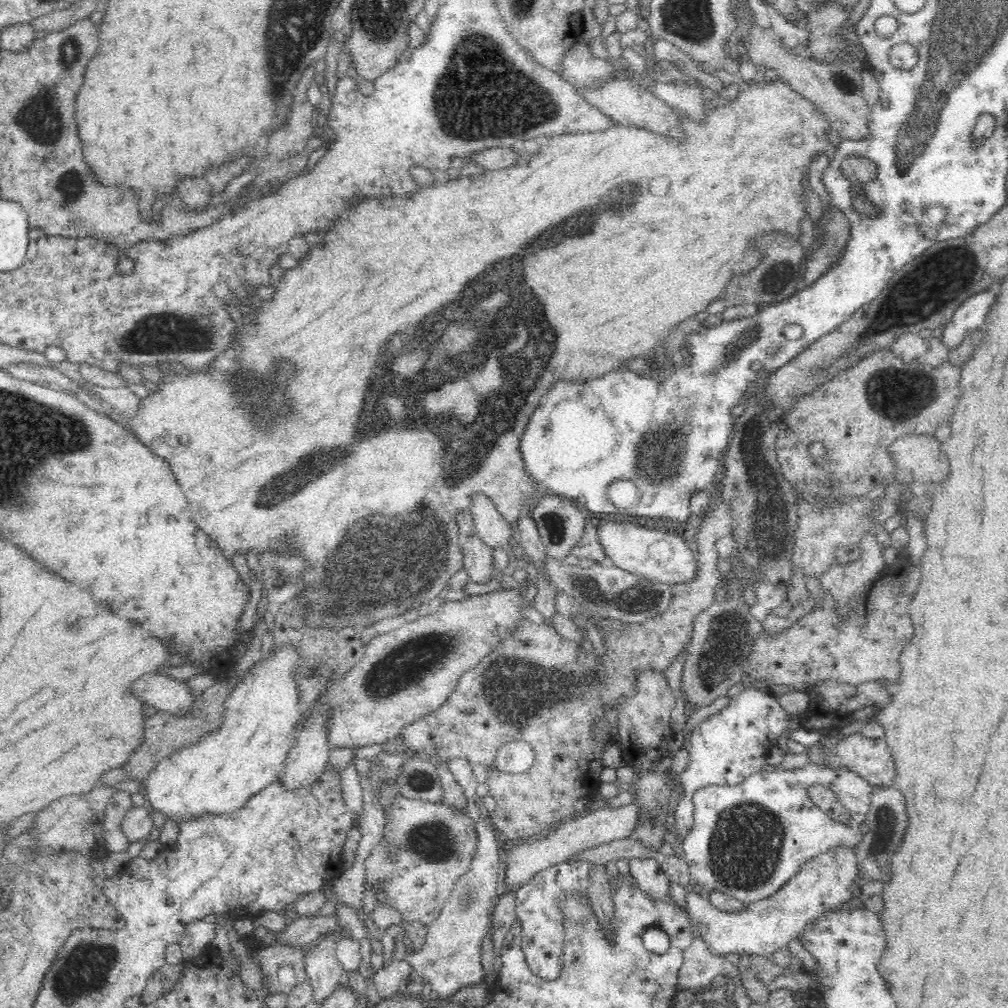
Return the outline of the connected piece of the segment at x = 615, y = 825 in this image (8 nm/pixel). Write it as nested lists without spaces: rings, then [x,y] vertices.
[[[634,802],[618,808],[606,806],[587,816],[564,821],[560,828],[552,829],[536,839],[507,845],[504,878],[506,891],[514,891],[515,894],[520,885],[530,880],[537,872],[564,862],[583,850],[613,840],[628,838],[632,830],[638,827],[640,814],[640,808]]]

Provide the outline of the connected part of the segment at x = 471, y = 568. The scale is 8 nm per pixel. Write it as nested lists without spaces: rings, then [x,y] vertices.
[[[478,535],[469,536],[461,545],[463,566],[472,582],[490,583],[493,578],[502,580],[500,572],[493,567],[493,548],[484,543]]]

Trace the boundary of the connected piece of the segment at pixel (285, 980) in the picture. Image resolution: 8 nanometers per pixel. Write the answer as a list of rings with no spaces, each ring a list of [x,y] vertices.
[[[282,944],[259,950],[256,956],[261,967],[262,984],[268,985],[270,994],[288,993],[306,980],[304,952],[302,947]]]

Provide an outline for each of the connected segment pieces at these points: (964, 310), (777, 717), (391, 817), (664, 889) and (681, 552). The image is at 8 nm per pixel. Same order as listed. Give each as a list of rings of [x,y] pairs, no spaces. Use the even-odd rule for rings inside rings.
[[[989,289],[973,294],[967,298],[952,316],[948,325],[942,328],[941,340],[953,354],[958,346],[962,346],[965,338],[973,331],[983,329],[988,312],[996,302],[996,294]]]
[[[747,688],[732,697],[724,710],[690,730],[686,744],[690,754],[689,762],[678,774],[678,785],[683,791],[683,797],[678,801],[675,812],[676,827],[682,837],[685,837],[694,825],[693,794],[708,785],[737,785],[751,774],[762,772],[762,768],[767,765],[770,734],[781,736],[792,724],[791,718],[776,701],[774,694]]]
[[[400,794],[390,806],[386,810],[384,836],[365,860],[365,877],[375,887],[386,887],[386,904],[402,914],[403,926],[418,920],[428,928],[444,908],[455,882],[470,870],[477,845],[476,824],[467,813],[460,813],[441,801],[414,800]],[[390,845],[396,847],[396,854],[389,852]]]
[[[651,858],[629,859],[629,867],[634,882],[654,901],[672,901],[670,880],[660,868],[660,863]]]
[[[601,520],[596,529],[606,556],[612,559],[614,566],[632,574],[671,586],[688,584],[698,574],[694,561],[694,548],[691,542],[680,536],[672,536],[668,532],[649,529],[629,521],[628,524],[616,524],[616,521]]]

